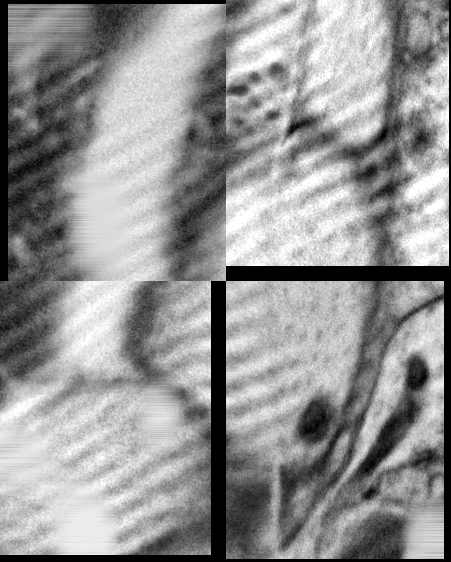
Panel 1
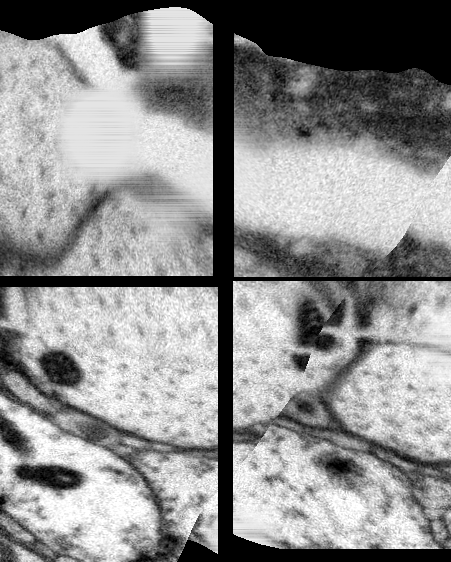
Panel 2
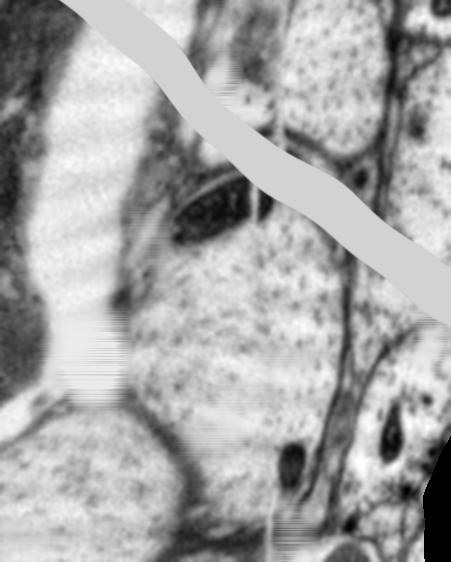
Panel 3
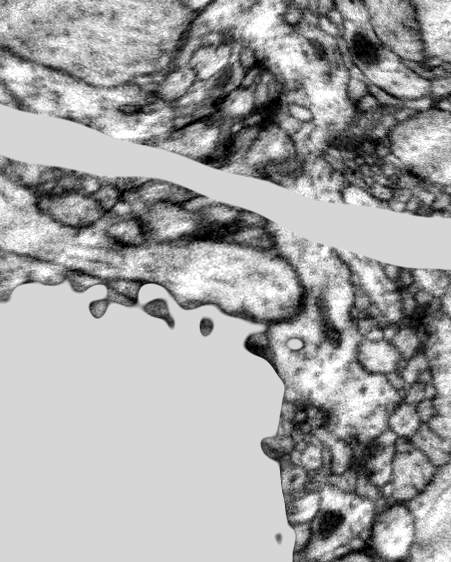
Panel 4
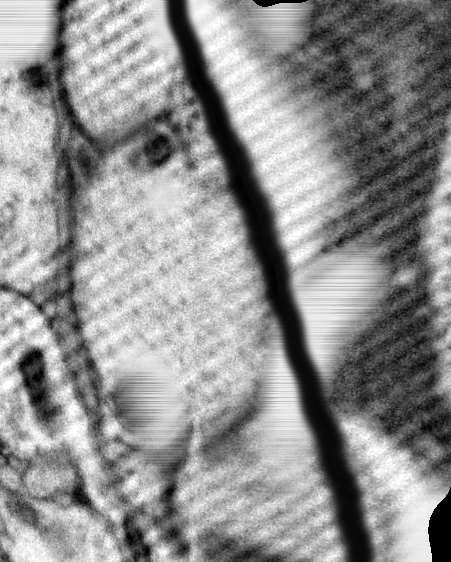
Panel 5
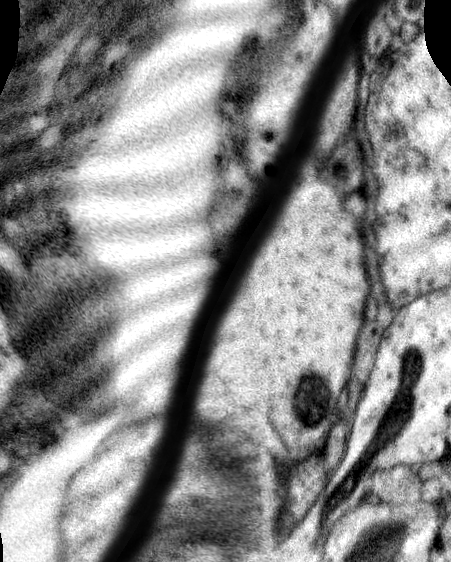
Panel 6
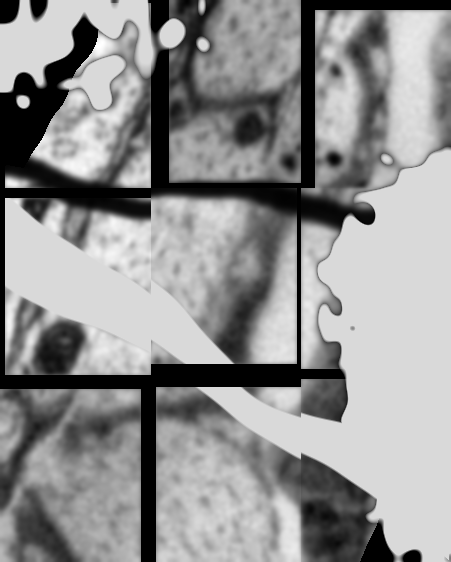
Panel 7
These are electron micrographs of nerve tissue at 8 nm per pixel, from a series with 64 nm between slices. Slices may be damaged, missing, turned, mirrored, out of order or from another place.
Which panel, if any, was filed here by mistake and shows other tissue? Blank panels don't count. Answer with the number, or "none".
4

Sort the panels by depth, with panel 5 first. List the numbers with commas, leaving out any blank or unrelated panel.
5, 7, 6, 1, 2, 3

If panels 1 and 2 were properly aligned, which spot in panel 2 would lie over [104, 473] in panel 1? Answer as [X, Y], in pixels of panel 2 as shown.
[17, 160]

